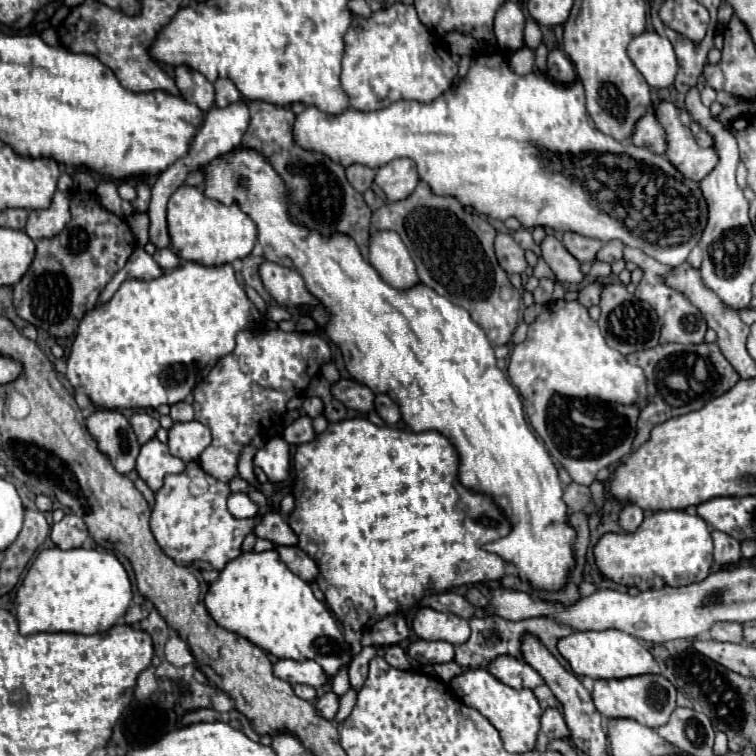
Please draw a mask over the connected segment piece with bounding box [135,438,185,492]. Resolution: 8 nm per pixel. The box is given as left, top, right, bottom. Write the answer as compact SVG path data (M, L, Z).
M153 438L141 446L135 470L139 478L153 492L157 492L163 486L163 478L167 474L181 474L185 470L185 462L181 458L171 456L167 444L161 444L157 438Z

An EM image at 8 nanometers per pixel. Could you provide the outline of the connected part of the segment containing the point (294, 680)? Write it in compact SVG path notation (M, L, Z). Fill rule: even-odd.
M277 660L273 664L273 670L275 670L275 676L289 682L289 684L309 684L313 688L319 688L327 682L327 676L323 674L321 666L315 664L313 660L303 660L303 662L297 662L297 660Z

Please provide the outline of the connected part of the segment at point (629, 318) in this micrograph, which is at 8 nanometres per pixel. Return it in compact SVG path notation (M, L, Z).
M601 282L601 318L597 320L601 334L613 350L621 352L623 356L635 354L639 350L649 350L659 344L659 318L655 310L639 300L637 296L629 294L621 282Z

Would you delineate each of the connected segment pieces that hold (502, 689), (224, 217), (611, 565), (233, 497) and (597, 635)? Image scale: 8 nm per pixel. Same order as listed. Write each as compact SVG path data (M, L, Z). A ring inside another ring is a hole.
M471 668L463 674L455 676L451 682L453 694L467 706L479 710L489 722L497 728L501 734L501 740L505 744L507 752L529 752L535 748L537 732L539 732L539 718L543 714L543 708L539 706L533 690L521 688L515 690L501 680L497 680L487 668Z
M181 186L169 200L167 224L171 234L171 250L189 262L199 262L203 266L219 266L245 258L251 254L257 240L257 226L249 214L245 214L239 204L225 206L213 198L207 198L201 186Z
M683 510L653 512L641 522L641 526L633 534L605 534L593 552L595 552L595 562L601 574L615 580L617 584L637 586L639 590L661 588L663 584L685 586L685 584L701 582L711 574L711 568L713 568L713 538L707 522L697 514L689 514Z
M231 492L227 508L235 518L253 518L259 514L259 506L243 492Z
M619 630L605 632L575 632L559 640L559 652L569 660L575 674L589 676L593 680L621 680L643 674L661 674L655 656L635 638Z

